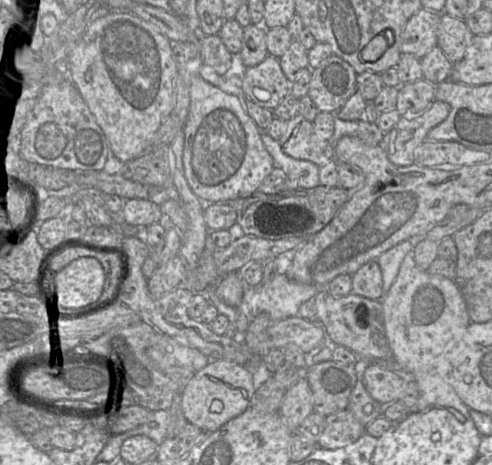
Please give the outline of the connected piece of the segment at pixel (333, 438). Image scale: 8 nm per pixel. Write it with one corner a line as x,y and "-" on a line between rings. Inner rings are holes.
348,409
330,414
325,417
325,428
316,445
325,449
346,447
362,436
365,427

